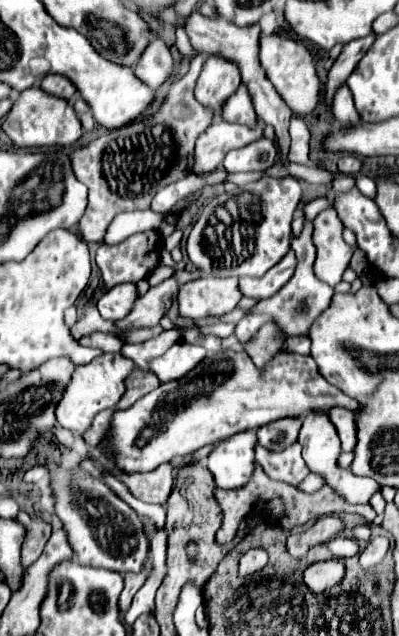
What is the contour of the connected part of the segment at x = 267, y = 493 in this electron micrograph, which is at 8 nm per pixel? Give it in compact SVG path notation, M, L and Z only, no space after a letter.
M256 465L248 485L242 485L240 489L220 489L216 487L216 503L220 505L222 513L224 513L224 525L222 529L216 533L216 539L220 543L228 543L236 531L238 531L238 523L242 517L248 517L252 513L268 513L268 517L272 517L272 523L290 529L296 525L306 525L310 519L316 519L320 515L334 515L334 513L360 513L368 523L370 523L370 505L348 505L344 499L340 499L328 485L324 485L320 491L306 495L300 493L296 487L292 485L284 485L284 483L276 483L270 481L264 471L260 469L260 465Z

